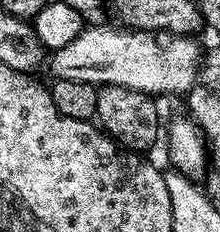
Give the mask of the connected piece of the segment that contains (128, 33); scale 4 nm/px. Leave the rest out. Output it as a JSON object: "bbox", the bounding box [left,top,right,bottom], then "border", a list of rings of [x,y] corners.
{"bbox":[50,24,201,96],"border":[[[108,24],[88,25],[75,40],[70,41],[69,44],[66,44],[65,47],[60,50],[54,51],[54,53],[50,55],[52,75],[54,75],[55,78],[64,78],[65,80],[81,80],[82,82],[98,84],[100,87],[107,85],[121,85],[127,89],[133,89],[139,93],[145,93],[152,96],[160,96],[159,94],[186,95],[191,87],[195,85],[201,69],[201,50],[199,54],[199,46],[195,43],[196,39],[194,37],[184,36],[182,34],[164,34],[162,32],[152,32],[150,30],[129,30],[126,28],[114,30],[113,27],[107,25]]]}

